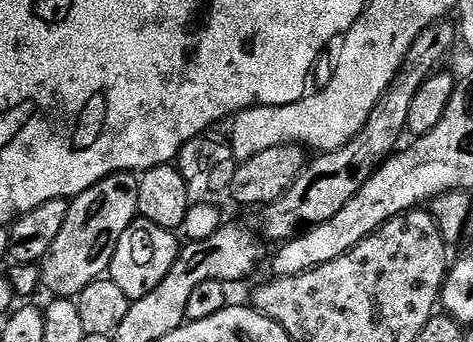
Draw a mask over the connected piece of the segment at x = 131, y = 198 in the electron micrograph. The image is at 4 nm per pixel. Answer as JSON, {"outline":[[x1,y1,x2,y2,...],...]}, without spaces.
{"outline":[[128,171,108,175,72,200,67,221,63,221,63,229,59,229,55,245,51,245,49,254,40,264,44,290,54,291,52,294,57,297,75,297,87,289,91,281,102,278,115,257,119,237,123,237,123,233,134,226,138,218,138,205,139,179]]}

